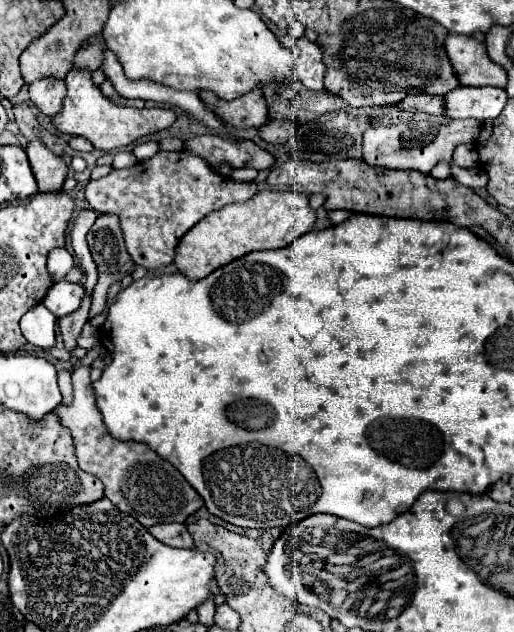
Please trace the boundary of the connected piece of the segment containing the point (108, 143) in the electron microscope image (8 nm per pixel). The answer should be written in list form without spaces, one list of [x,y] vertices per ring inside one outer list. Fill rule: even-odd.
[[[73,68],[67,74],[65,84],[67,84],[67,98],[65,98],[63,110],[57,116],[53,116],[55,128],[71,136],[83,136],[95,148],[105,150],[105,152],[121,148],[121,146],[129,146],[143,136],[169,128],[177,120],[177,114],[173,110],[161,110],[161,108],[141,108],[139,110],[139,108],[127,108],[127,106],[113,104],[99,92],[99,88],[91,80],[91,70],[85,70],[85,68]]]

